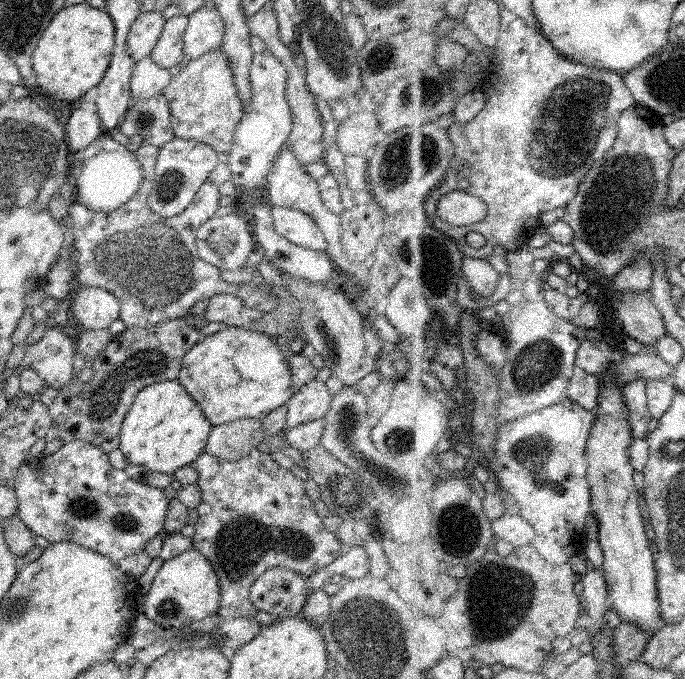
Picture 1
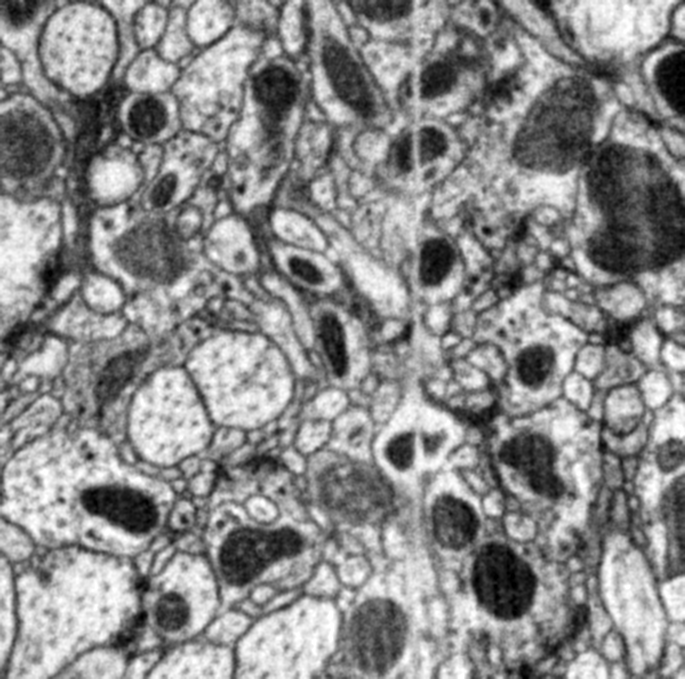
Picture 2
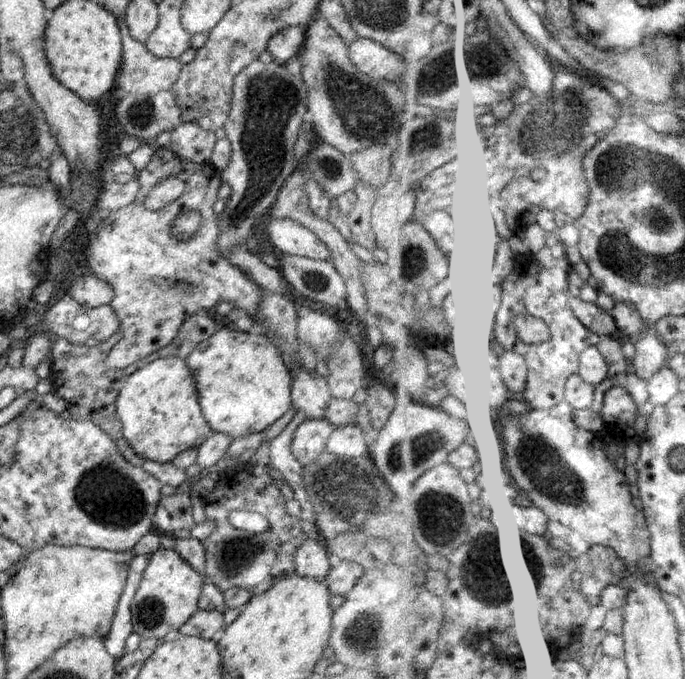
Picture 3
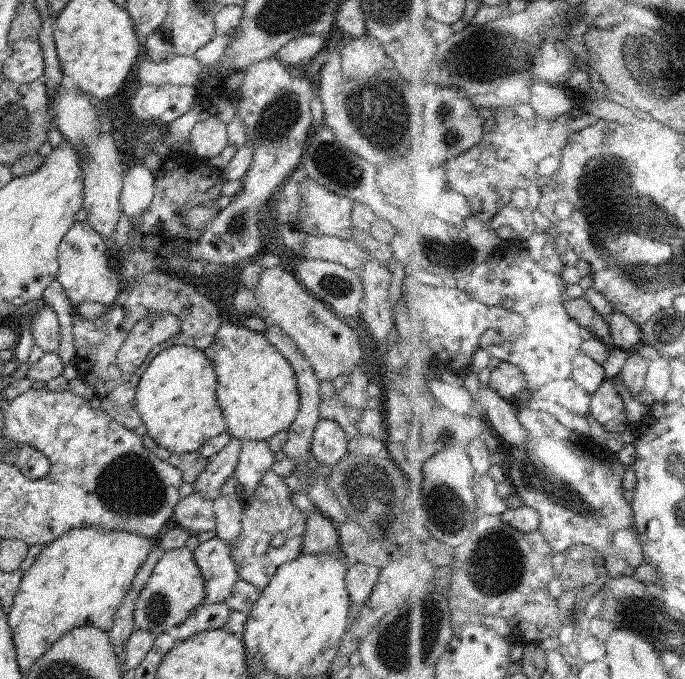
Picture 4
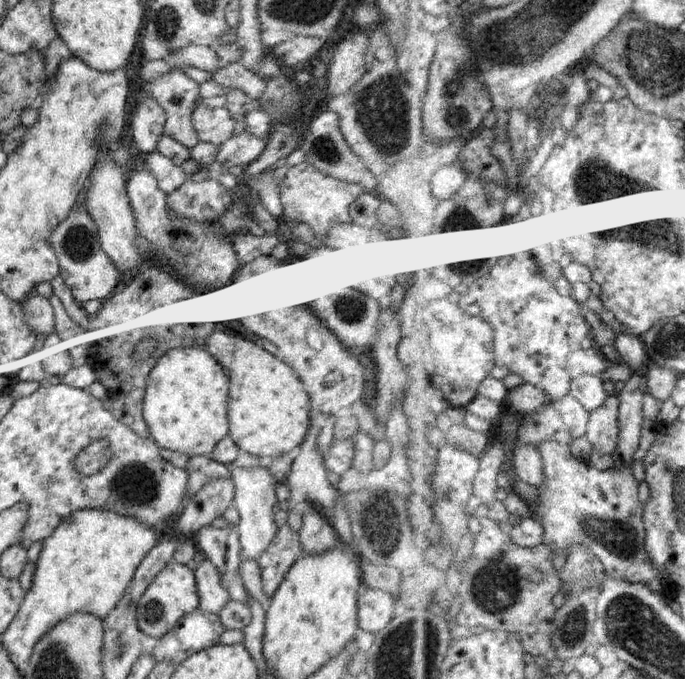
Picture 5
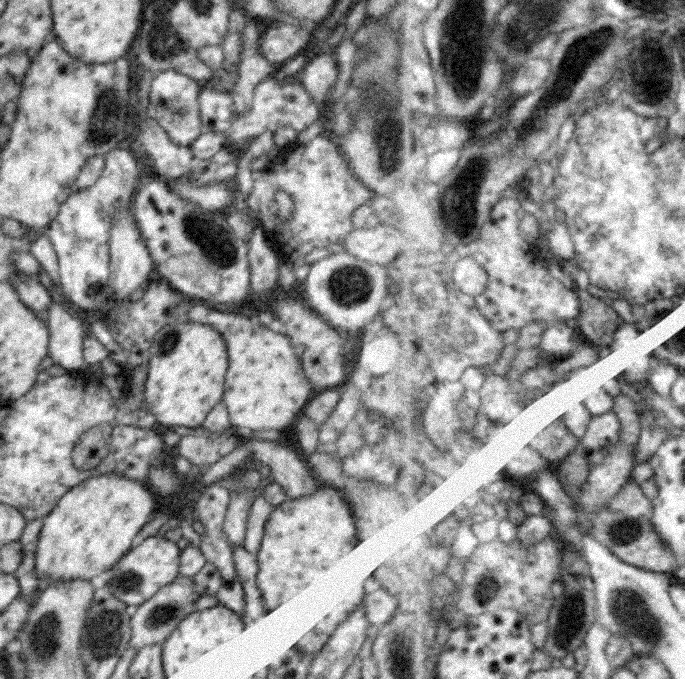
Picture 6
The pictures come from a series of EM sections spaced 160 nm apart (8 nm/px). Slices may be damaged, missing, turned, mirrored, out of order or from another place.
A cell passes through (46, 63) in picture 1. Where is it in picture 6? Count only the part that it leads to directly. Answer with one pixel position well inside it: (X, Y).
(95, 15)

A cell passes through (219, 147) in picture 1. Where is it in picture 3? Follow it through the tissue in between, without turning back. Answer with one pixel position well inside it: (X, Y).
(203, 92)

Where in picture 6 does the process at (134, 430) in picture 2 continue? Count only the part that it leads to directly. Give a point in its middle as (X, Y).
(188, 365)

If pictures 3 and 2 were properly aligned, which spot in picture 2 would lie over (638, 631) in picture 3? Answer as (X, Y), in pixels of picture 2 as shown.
(624, 633)

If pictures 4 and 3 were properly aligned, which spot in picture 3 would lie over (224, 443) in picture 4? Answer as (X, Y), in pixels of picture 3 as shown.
(212, 445)

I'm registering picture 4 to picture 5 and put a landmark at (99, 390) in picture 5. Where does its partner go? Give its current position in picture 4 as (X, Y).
(98, 387)

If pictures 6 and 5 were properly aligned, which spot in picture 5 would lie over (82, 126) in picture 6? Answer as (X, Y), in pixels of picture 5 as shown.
(91, 126)

